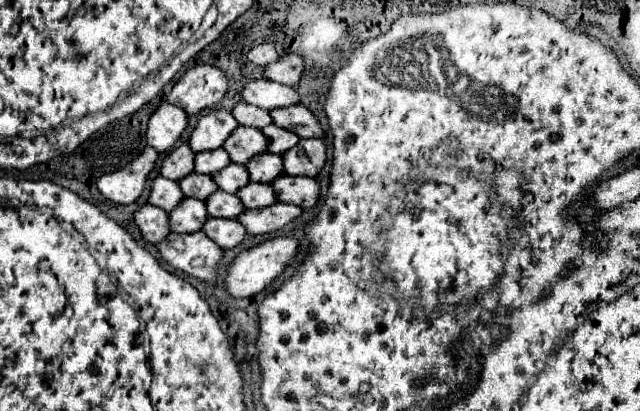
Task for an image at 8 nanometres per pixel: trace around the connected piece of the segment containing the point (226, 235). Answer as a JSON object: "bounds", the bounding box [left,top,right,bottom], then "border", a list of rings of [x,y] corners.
{"bounds":[204,217,246,249],"border":[[[210,217],[206,221],[206,225],[204,225],[204,233],[214,243],[218,243],[222,249],[232,249],[232,247],[236,247],[244,239],[246,229],[236,219],[212,219]]]}

